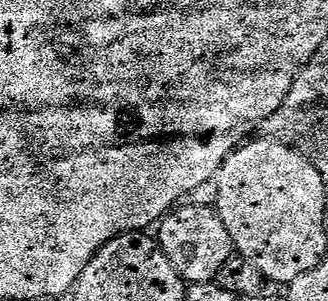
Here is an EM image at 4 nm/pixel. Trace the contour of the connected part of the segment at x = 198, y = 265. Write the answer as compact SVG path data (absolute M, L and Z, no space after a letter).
M179 206L157 224L156 238L168 261L172 261L172 269L187 285L215 282L220 269L235 254L232 237L228 237L228 229L224 229L224 221L214 207Z

